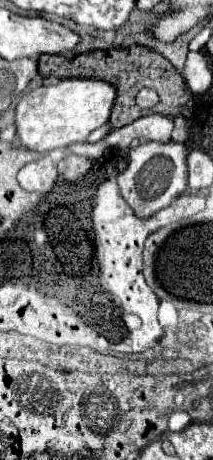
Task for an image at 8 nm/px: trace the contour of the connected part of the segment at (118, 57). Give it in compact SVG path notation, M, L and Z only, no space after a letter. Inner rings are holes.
M134 45L134 47L128 47L128 49L90 51L90 53L72 57L72 59L66 59L66 57L62 59L62 55L40 55L38 71L44 77L96 77L96 79L112 83L118 89L118 99L116 99L116 105L112 109L110 121L108 121L110 129L120 129L120 127L148 115L146 109L140 109L134 101L136 93L142 87L154 87L160 95L160 103L154 109L150 109L152 113L158 113L158 115L164 115L164 117L182 115L184 119L192 117L194 97L192 97L190 89L186 87L184 79L180 77L180 73L172 67L172 63L168 59L164 59L162 55L158 55L158 53L154 53L146 47L140 47L140 45Z

